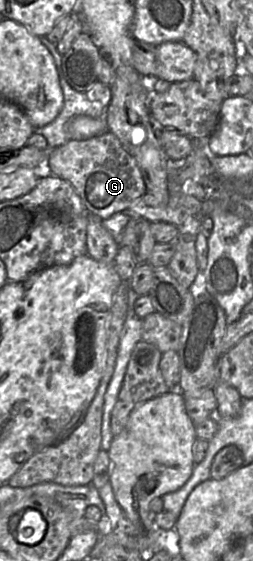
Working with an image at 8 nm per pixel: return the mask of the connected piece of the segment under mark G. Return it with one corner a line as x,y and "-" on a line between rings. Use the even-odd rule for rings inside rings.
109,131
87,140
69,140
52,149
48,160
52,174
70,182
87,209
101,219
125,211
146,192
145,181
135,158

